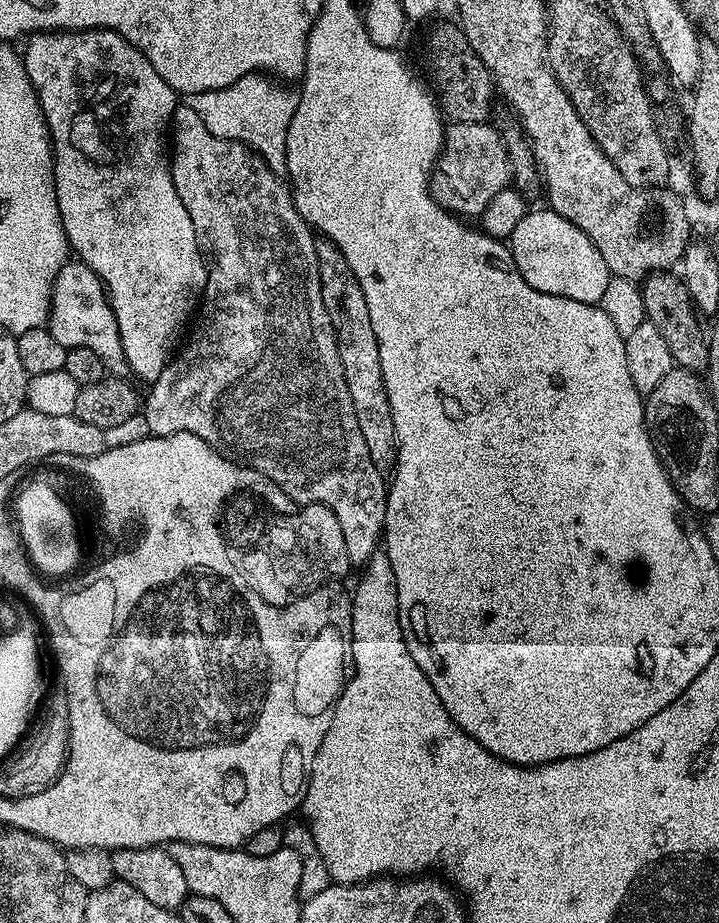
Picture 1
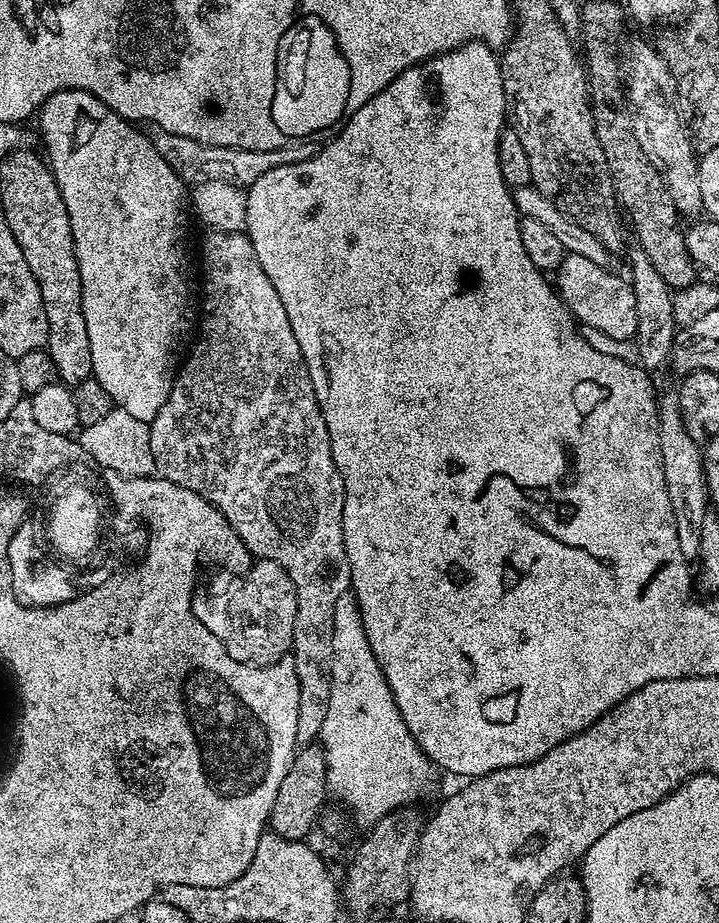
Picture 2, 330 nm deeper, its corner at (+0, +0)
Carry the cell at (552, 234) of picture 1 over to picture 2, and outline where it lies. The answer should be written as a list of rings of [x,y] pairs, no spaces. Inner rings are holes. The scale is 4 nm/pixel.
[[[570,252],[554,273],[554,287],[568,311],[581,325],[589,324],[592,330],[606,334],[612,340],[631,341],[638,330],[634,290],[611,267],[586,258],[586,254]]]

